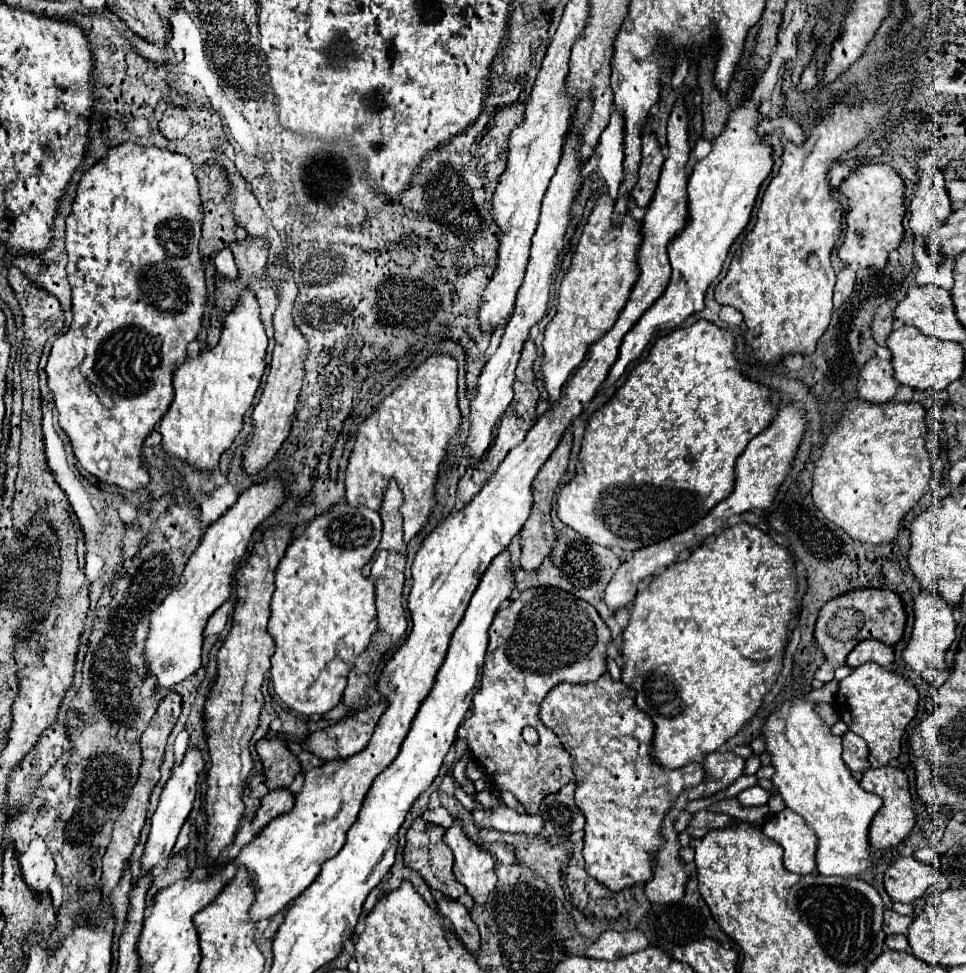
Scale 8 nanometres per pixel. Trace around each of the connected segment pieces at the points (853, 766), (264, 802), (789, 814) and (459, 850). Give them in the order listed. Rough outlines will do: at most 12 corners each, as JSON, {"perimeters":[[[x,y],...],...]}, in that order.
{"perimeters":[[[847,731],[843,761],[851,771],[869,767],[867,743]],[[287,789],[269,791],[255,813],[257,835],[271,819],[291,811],[293,797]],[[783,809],[763,827],[783,847],[783,867],[815,871],[815,833]],[[453,819],[443,839],[455,855],[453,873],[475,903],[497,883],[493,855]]]}

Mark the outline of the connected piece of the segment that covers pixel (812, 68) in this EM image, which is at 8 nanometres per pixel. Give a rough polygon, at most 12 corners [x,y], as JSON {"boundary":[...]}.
{"boundary":[[815,61],[805,69],[799,83],[801,91],[817,87]]}

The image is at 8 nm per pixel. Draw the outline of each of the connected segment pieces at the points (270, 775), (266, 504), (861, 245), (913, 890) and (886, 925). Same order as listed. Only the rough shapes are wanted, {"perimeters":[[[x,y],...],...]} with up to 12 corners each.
{"perimeters":[[[279,737],[255,745],[265,785],[289,787],[301,771]],[[245,489],[207,529],[151,611],[155,689],[201,667],[201,633],[229,599],[251,533],[283,499]],[[859,165],[847,197],[847,265],[883,269],[903,239],[901,177]],[[901,857],[883,873],[893,903],[913,903],[939,873]],[[885,911],[883,931],[887,935],[907,933],[913,917]]]}

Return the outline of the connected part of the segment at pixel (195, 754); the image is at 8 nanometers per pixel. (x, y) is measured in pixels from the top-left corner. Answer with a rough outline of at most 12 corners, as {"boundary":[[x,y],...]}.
{"boundary":[[187,749],[151,817],[141,875],[169,857],[193,807],[203,753]]}

